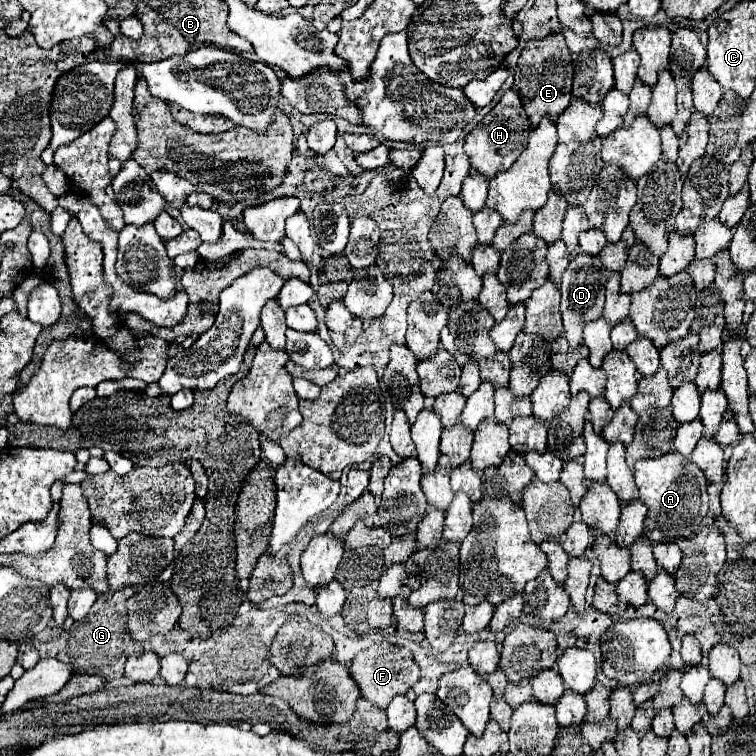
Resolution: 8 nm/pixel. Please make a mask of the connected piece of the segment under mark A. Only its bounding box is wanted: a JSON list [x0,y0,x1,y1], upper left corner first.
[635,451,709,543]

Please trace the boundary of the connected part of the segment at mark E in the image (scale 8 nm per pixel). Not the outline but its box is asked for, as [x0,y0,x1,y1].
[513,33,577,125]

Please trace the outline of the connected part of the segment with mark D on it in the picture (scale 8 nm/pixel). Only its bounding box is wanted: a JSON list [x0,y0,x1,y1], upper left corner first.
[561,249,609,345]

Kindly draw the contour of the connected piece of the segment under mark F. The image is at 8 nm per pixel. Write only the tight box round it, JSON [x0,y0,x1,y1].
[351,641,419,709]

